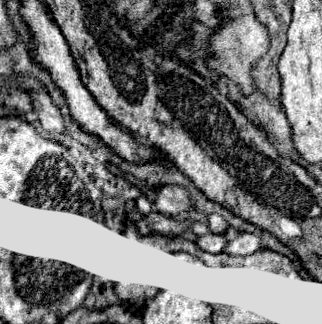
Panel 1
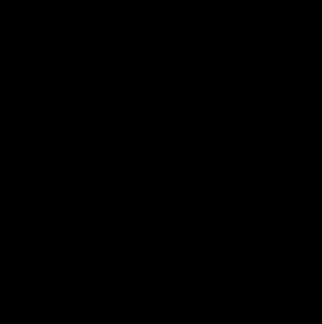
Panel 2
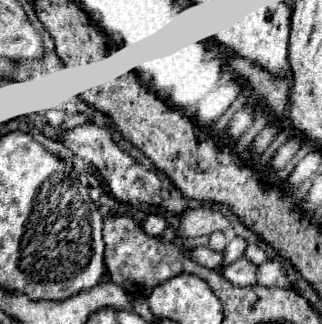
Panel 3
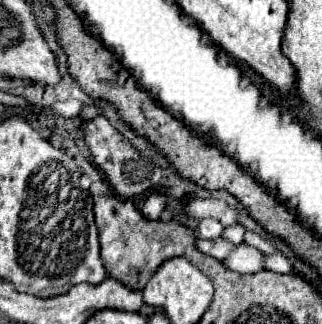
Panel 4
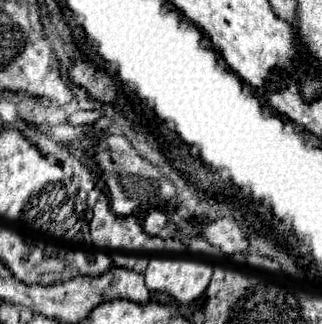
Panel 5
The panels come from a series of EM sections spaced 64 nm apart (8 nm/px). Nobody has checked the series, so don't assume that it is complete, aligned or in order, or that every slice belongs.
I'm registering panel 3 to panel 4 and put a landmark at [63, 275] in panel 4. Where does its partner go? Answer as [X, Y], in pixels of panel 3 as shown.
[65, 278]

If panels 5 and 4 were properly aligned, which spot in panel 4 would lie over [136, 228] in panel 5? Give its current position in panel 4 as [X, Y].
[138, 210]

